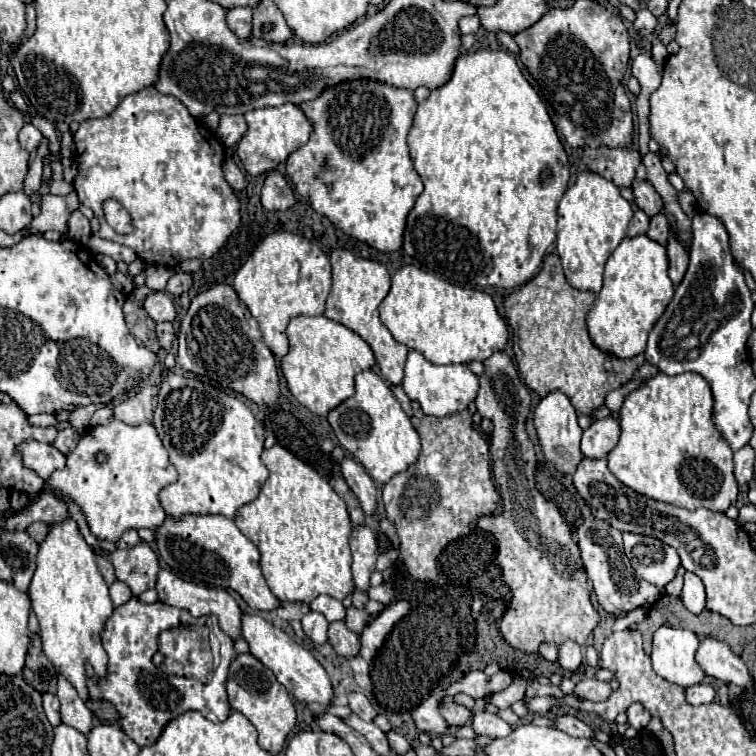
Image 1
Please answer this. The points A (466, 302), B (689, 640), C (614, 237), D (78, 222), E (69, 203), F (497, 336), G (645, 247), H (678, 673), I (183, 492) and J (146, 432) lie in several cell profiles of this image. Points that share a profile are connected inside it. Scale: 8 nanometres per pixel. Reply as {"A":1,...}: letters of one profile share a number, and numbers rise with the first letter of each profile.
{"A":1,"B":2,"C":3,"D":4,"E":5,"F":1,"G":6,"H":2,"I":7,"J":8}

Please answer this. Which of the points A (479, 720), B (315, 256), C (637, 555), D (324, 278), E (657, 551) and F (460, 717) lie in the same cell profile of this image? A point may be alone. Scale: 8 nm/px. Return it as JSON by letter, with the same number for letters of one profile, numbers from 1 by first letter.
{"A":1,"B":2,"C":3,"D":2,"E":3,"F":4}

